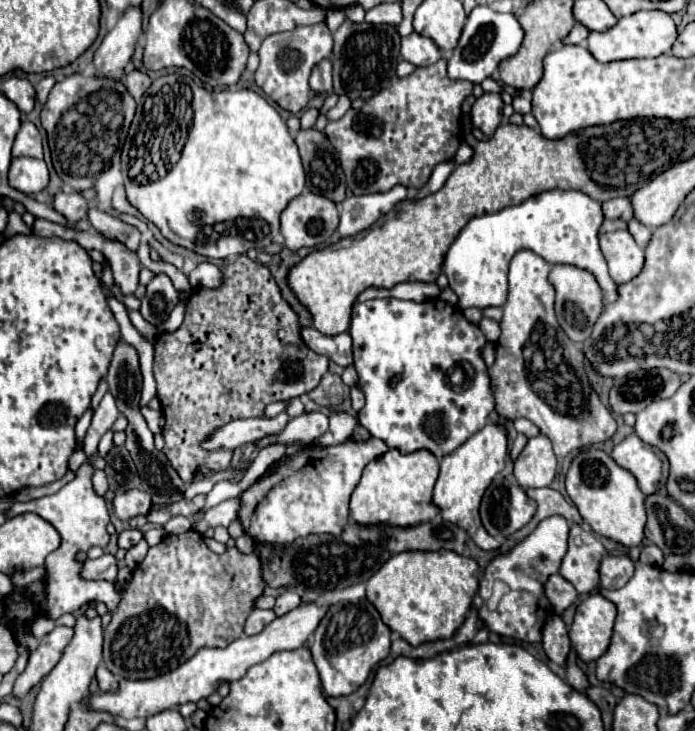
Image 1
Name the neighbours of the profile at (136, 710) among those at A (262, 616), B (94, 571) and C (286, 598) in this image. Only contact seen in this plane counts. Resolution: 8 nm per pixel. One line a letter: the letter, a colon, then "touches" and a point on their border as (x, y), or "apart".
A: touches (262, 630)
B: apart
C: touches (290, 610)

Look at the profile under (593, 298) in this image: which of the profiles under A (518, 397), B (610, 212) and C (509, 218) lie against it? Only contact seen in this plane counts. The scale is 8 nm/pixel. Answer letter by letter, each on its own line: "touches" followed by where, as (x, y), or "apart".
A: touches (555, 313)
B: apart
C: touches (589, 272)

